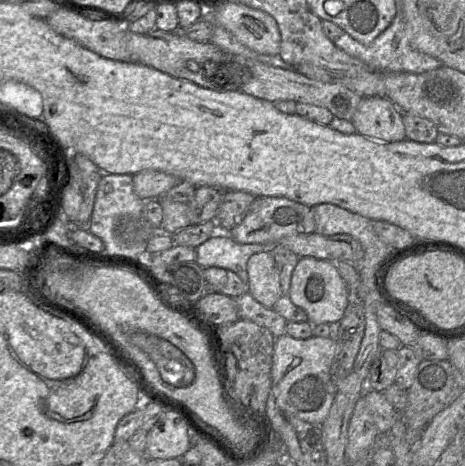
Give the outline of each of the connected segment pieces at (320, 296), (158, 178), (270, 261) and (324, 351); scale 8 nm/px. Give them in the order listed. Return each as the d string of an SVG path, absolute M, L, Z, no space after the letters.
M300 257L291 278L291 301L302 308L313 325L341 321L348 305L348 285L333 261Z
M143 170L133 175L134 192L145 201L162 197L179 182L175 176L156 170Z
M271 251L256 253L247 262L248 293L261 305L266 308L273 308L278 299L282 296L278 267Z
M285 334L276 338L271 367L271 392L285 417L295 417L316 425L325 421L336 393L330 376L336 354L337 342L330 337L297 339Z

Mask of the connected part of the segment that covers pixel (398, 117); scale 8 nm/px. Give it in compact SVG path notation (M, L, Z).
M385 96L363 97L350 121L357 133L377 142L406 139L403 112Z

